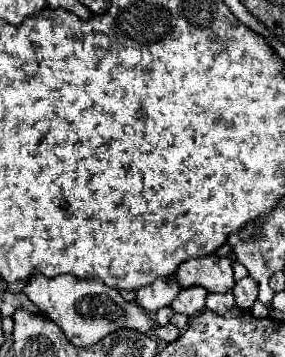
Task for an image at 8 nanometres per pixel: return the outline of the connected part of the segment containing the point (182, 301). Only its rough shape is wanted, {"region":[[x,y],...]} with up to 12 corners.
{"region":[[183,288],[171,302],[175,312],[193,316],[205,308],[207,290]]}

